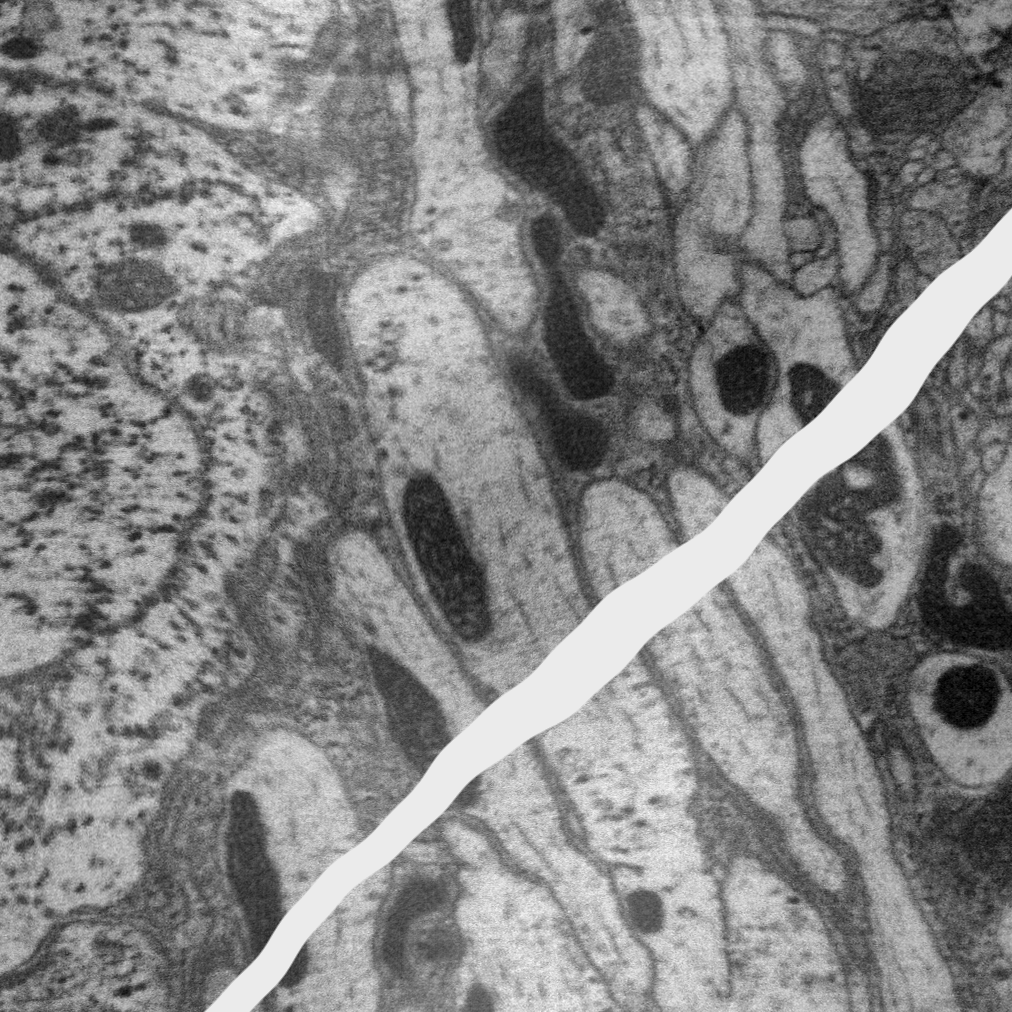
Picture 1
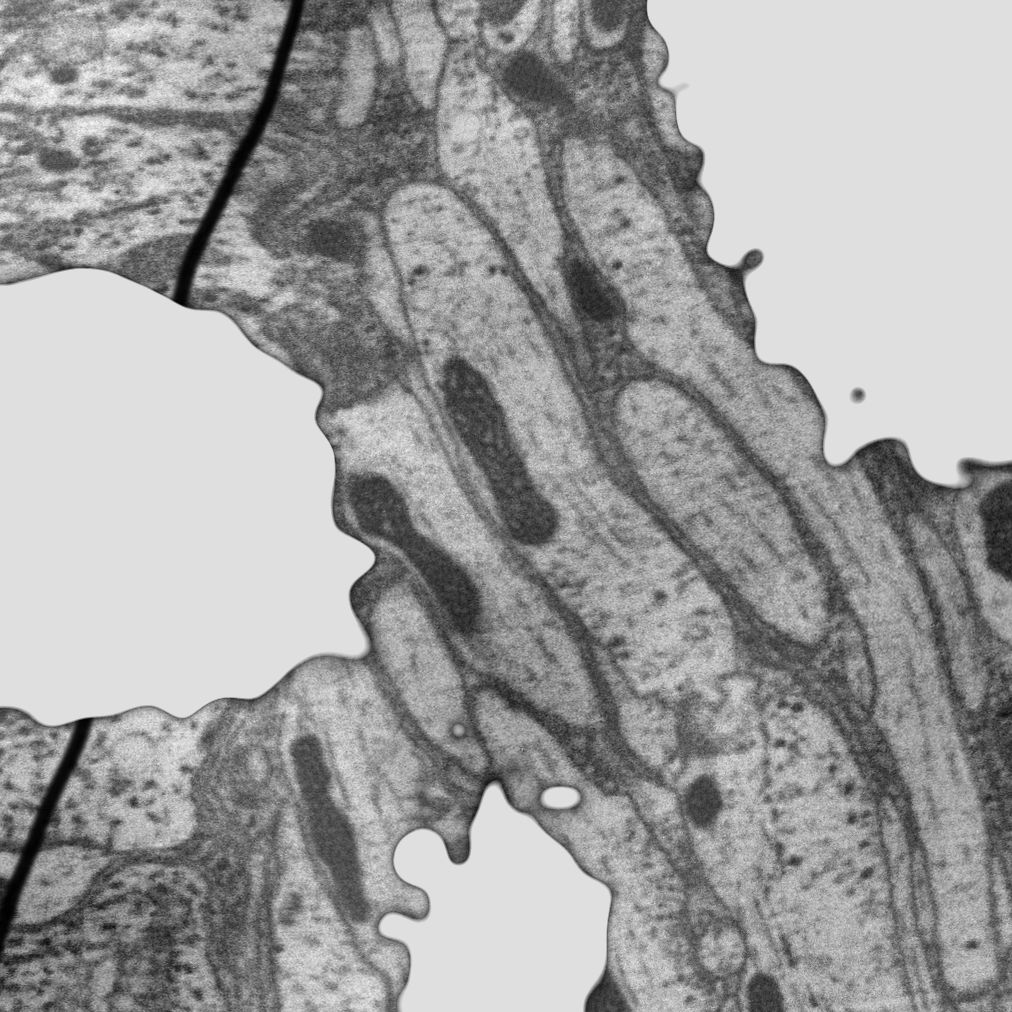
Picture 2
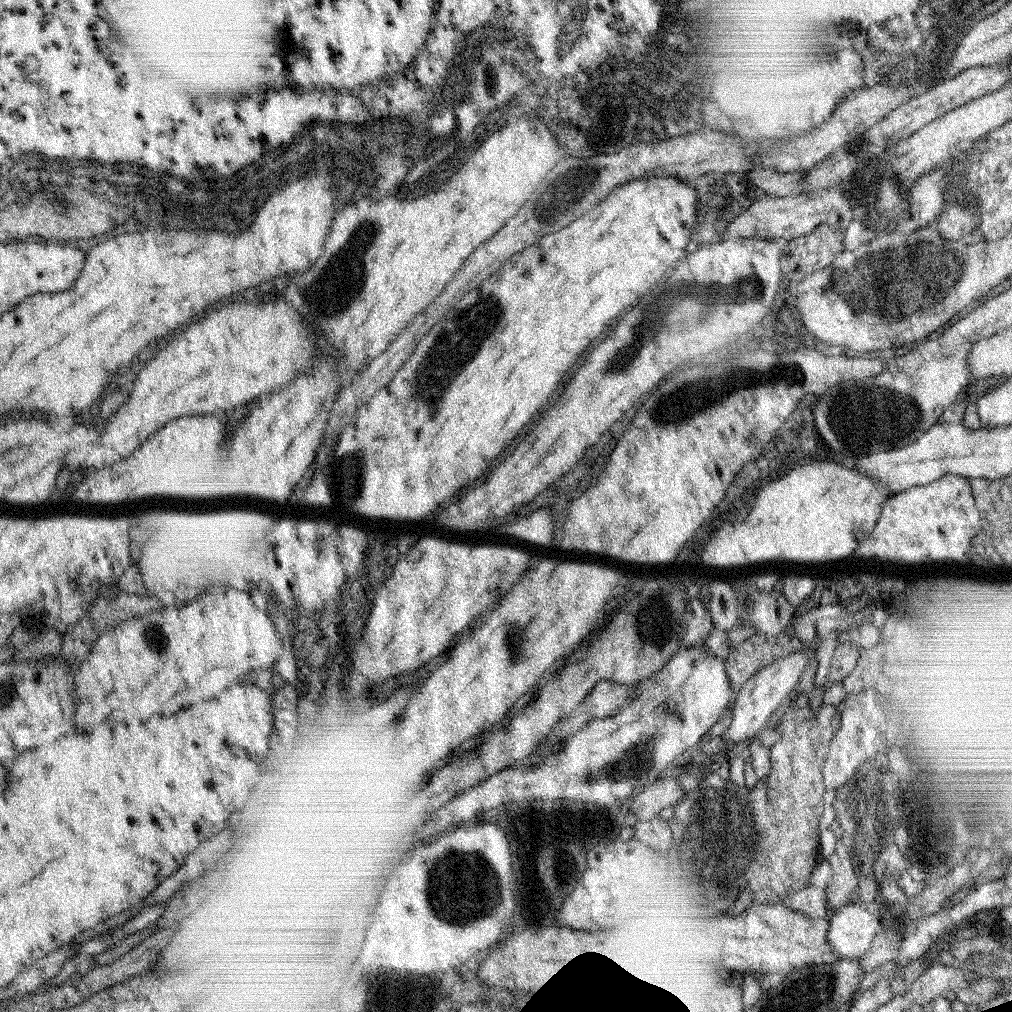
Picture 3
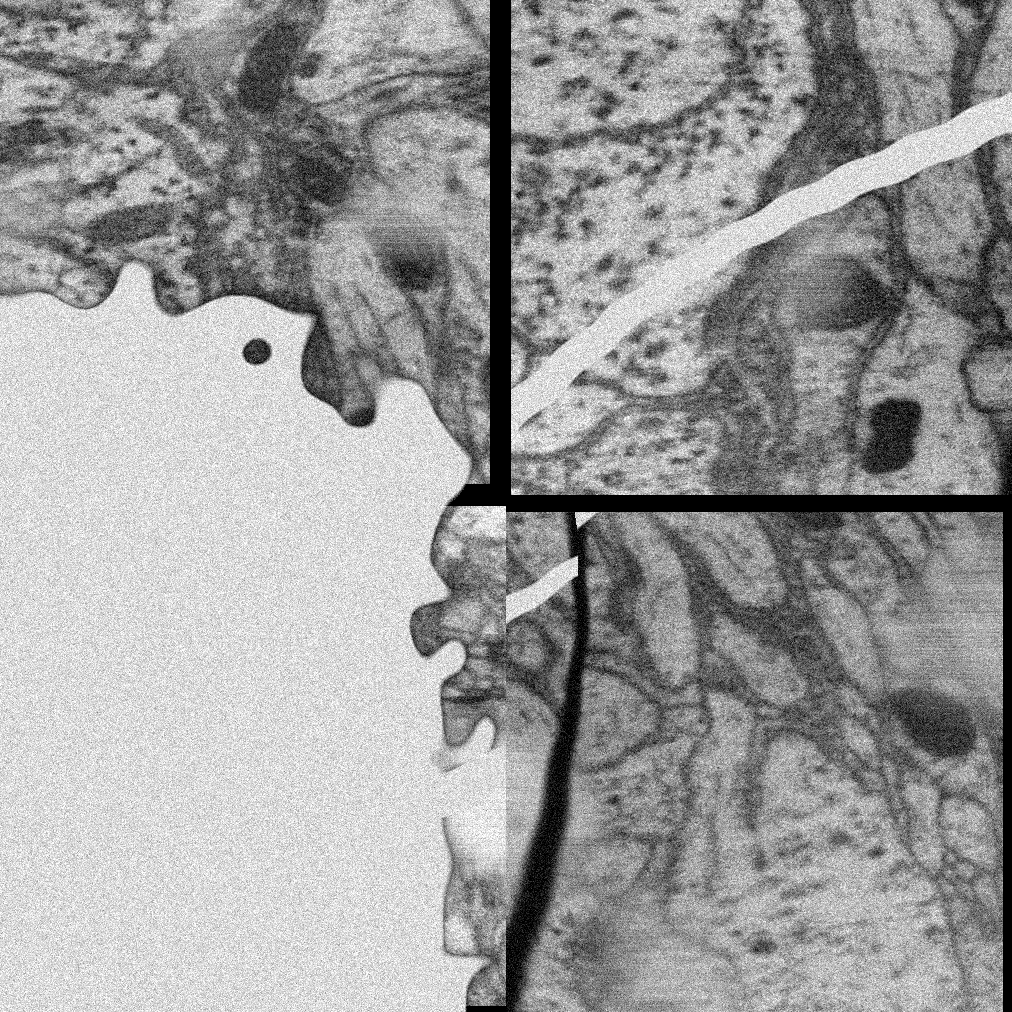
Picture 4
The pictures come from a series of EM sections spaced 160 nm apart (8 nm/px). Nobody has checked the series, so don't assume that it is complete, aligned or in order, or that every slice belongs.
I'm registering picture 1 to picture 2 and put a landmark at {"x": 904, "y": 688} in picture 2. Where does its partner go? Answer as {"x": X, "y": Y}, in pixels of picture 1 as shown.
{"x": 852, "y": 812}

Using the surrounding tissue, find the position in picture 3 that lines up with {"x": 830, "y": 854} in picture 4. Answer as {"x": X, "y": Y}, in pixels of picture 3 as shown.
{"x": 198, "y": 763}

